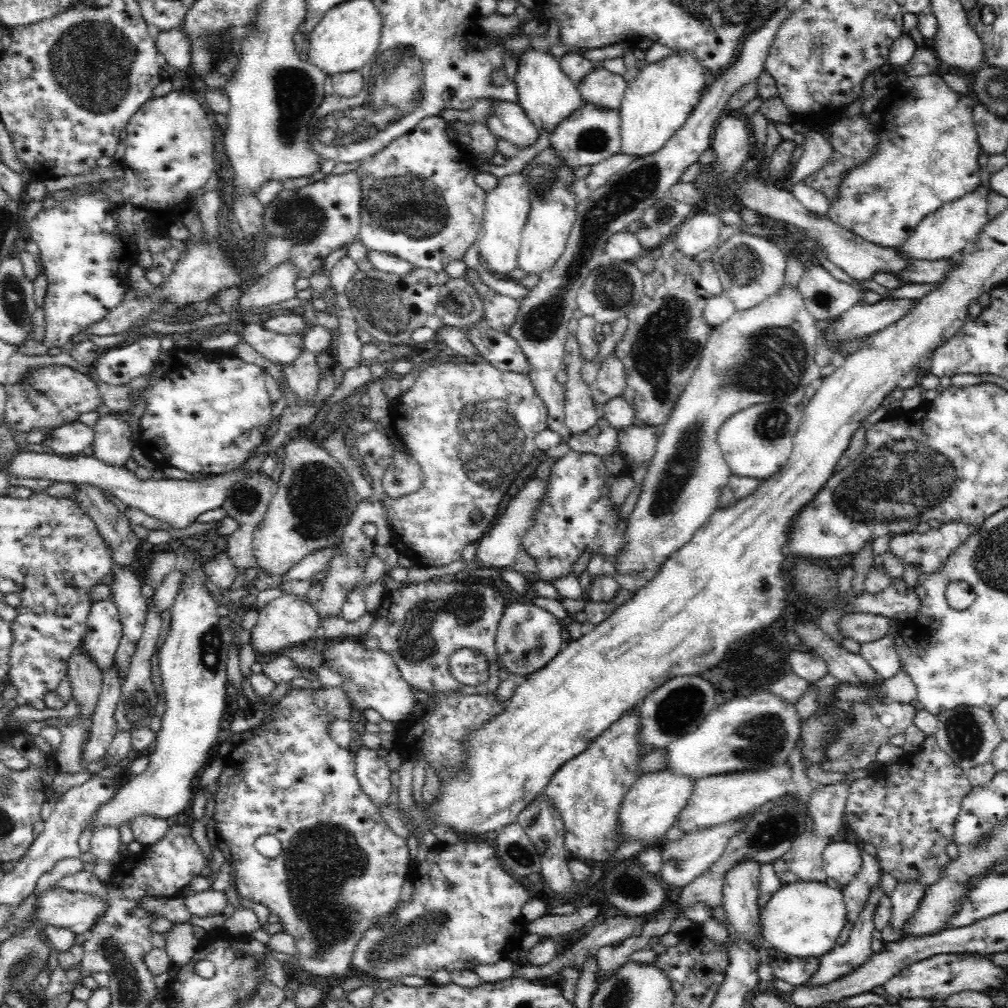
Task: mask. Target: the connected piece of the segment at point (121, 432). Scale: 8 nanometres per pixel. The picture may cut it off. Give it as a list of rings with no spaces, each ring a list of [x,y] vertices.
[[[116,412],[100,416],[94,428],[93,456],[114,467],[126,465],[132,452],[132,429],[128,419]]]

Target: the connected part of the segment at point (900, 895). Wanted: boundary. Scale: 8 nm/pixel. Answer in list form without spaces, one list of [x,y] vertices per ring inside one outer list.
[[[910,880],[910,882],[897,884],[894,892],[891,893],[889,899],[892,903],[892,912],[888,924],[896,936],[901,938],[904,936],[906,923],[916,912],[926,890],[927,888],[921,886],[920,882]]]

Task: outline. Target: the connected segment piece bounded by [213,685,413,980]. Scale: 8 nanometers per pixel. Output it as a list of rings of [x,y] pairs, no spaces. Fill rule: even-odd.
[[[320,685],[318,688],[296,688],[290,689],[290,692],[279,700],[279,703],[271,710],[272,729],[262,729],[252,740],[247,743],[234,747],[229,752],[225,760],[225,767],[219,776],[218,793],[215,798],[215,813],[213,815],[216,821],[216,830],[218,831],[219,840],[224,841],[230,847],[232,854],[231,865],[236,871],[238,896],[245,898],[249,902],[260,902],[268,908],[269,912],[275,914],[281,924],[280,932],[284,932],[294,939],[296,947],[296,958],[299,966],[295,967],[294,973],[314,976],[316,980],[330,980],[334,978],[340,980],[350,973],[350,960],[358,942],[364,936],[368,928],[380,922],[384,915],[390,913],[394,906],[401,900],[401,893],[404,884],[412,878],[412,869],[410,868],[413,859],[410,857],[409,848],[406,840],[397,836],[382,818],[379,808],[370,801],[370,796],[360,786],[359,780],[355,773],[354,752],[350,748],[342,748],[336,744],[329,733],[329,724],[336,717],[315,703],[316,691],[326,689]],[[263,835],[274,835],[282,845],[282,851],[274,859],[264,858],[255,848],[255,841]]]

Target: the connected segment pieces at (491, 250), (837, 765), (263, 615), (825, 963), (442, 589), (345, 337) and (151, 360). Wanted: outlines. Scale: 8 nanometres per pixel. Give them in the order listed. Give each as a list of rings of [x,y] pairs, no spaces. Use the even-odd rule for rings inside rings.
[[[513,173],[501,177],[497,187],[486,193],[482,226],[478,230],[475,243],[478,253],[484,258],[488,271],[500,278],[510,278],[510,273],[518,268],[518,251],[522,228],[526,224],[530,210],[530,186],[526,174]]]
[[[888,700],[884,703],[868,704],[855,702],[851,706],[853,713],[851,716],[855,718],[855,723],[848,727],[841,728],[839,737],[828,745],[825,750],[824,762],[821,762],[820,768],[824,770],[833,770],[842,774],[854,772],[858,768],[865,768],[874,762],[876,751],[882,744],[888,744],[888,740],[894,734],[905,734],[906,729],[913,724],[914,717],[918,712],[914,703],[908,702],[892,702]]]
[[[286,593],[276,600],[268,602],[262,610],[258,610],[258,619],[254,627],[245,636],[245,642],[257,656],[274,656],[283,654],[290,648],[311,639],[318,626],[316,605],[311,605],[304,597]]]
[[[877,885],[866,896],[866,904],[859,913],[858,920],[850,930],[848,941],[843,946],[833,948],[819,960],[818,970],[807,984],[826,984],[842,974],[856,970],[862,962],[868,961],[872,956],[871,942],[874,930],[873,916],[879,898],[883,895]]]
[[[492,572],[480,578],[480,582],[466,580],[465,575],[454,580],[404,584],[398,589],[386,590],[380,606],[372,613],[372,624],[364,640],[369,637],[378,640],[378,649],[396,663],[402,679],[429,696],[490,694],[501,682],[498,671],[502,663],[497,655],[495,636],[506,608],[506,600],[496,589],[496,574]],[[458,648],[470,648],[487,658],[489,677],[485,683],[466,686],[450,676],[448,656]]]
[[[336,311],[339,317],[339,328],[337,331],[335,357],[343,371],[359,368],[364,360],[361,358],[363,343],[360,342],[356,330],[357,322],[347,311]]]
[[[142,338],[140,342],[103,350],[94,367],[100,382],[121,386],[129,384],[134,378],[150,373],[161,355],[160,340]]]

